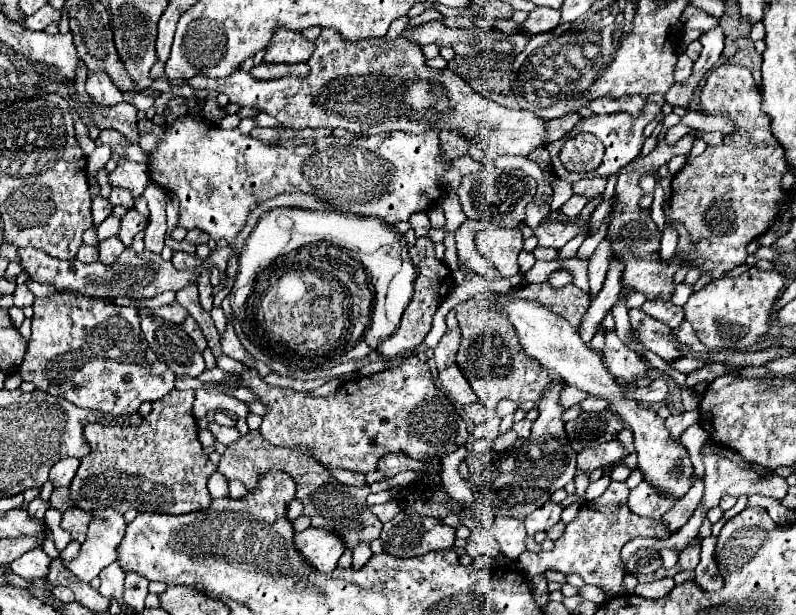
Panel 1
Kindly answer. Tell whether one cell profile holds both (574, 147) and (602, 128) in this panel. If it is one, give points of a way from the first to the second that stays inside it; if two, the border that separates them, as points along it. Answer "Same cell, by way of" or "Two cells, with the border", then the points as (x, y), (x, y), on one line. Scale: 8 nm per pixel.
Two cells, with the border (569, 138), (574, 138), (581, 132), (597, 136), (603, 142), (603, 146), (605, 146), (603, 161)

